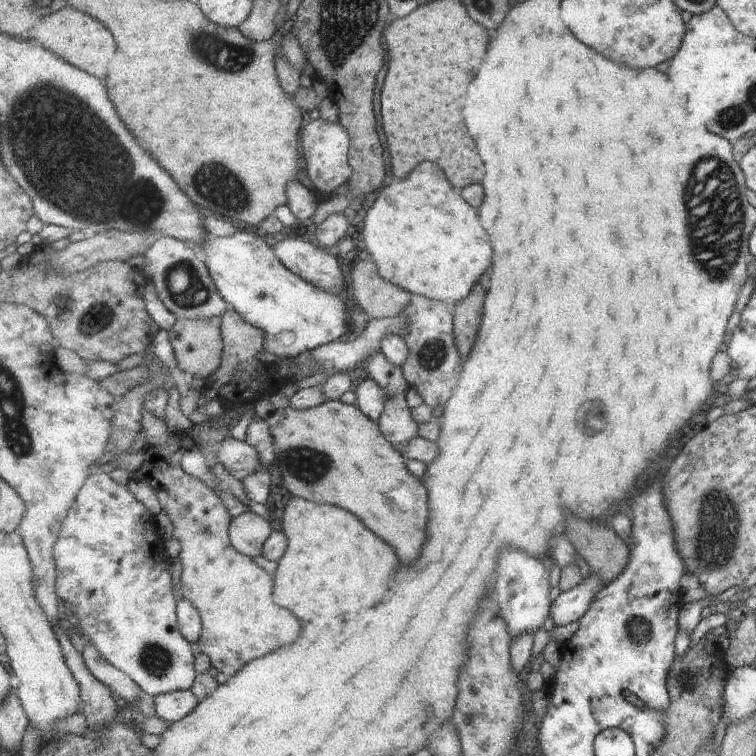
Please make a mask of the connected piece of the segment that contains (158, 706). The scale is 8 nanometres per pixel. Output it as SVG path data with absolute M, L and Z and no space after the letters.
M191 689L173 691L153 697L154 710L163 721L174 723L183 720L197 708L200 700Z

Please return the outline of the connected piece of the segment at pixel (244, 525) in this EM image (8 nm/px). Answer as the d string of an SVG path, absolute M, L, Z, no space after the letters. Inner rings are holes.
M251 511L233 518L230 524L230 538L235 550L251 558L262 556L273 531L268 519Z

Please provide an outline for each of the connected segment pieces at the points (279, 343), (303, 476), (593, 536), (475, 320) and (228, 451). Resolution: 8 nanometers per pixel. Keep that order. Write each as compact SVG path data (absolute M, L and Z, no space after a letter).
M243 230L228 236L207 233L205 242L194 246L229 307L237 310L249 324L265 331L263 352L292 359L345 339L350 320L350 304L345 296L325 292L303 280L271 252L271 246L262 238Z
M259 396L253 407L261 420L266 420L271 428L285 484L295 497L349 510L351 514L361 518L363 524L367 524L367 528L371 528L377 536L383 536L383 540L387 540L387 544L391 544L395 552L399 552L399 560L403 564L411 564L419 558L421 546L427 540L429 492L422 479L407 470L407 458L403 458L403 453L387 440L378 422L365 416L354 404L335 400L307 410L293 408L290 404L281 409L275 408L269 397Z
M567 512L567 538L571 541L576 554L587 564L591 574L597 574L603 581L603 587L623 574L627 566L629 550L625 541L610 528L605 528L601 521L581 520Z
M481 284L475 286L475 292L471 292L469 298L455 304L454 334L464 361L477 342L483 318L483 304L485 304L485 290L481 288Z
M230 435L223 440L220 450L215 455L223 464L223 468L229 470L229 474L241 482L255 472L263 470L263 462L259 458L257 448Z

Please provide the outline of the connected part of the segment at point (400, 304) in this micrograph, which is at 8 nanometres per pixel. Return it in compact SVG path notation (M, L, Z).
M355 261L350 277L353 300L371 319L401 315L413 300L412 292L399 288L379 274L375 261Z

